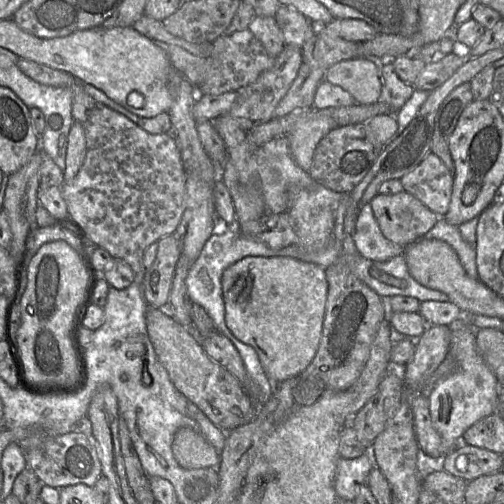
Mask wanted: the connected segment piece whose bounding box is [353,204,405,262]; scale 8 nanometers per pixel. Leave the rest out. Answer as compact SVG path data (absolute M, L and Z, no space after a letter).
M369 204L358 214L353 239L360 255L372 261L386 261L402 255L405 250L405 247L385 239Z

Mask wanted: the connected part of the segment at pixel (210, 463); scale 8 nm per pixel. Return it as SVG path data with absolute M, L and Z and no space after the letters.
M189 427L179 429L172 445L173 455L185 469L218 468L221 454L199 432Z

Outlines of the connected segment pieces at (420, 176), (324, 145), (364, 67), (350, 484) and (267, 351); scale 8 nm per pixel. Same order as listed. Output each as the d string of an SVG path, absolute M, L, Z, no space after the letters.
M432 152L409 173L400 178L404 190L414 195L431 211L443 216L449 208L453 173Z
M364 122L339 126L317 144L308 173L314 181L328 189L350 193L368 173L382 147Z
M365 57L344 60L331 66L324 80L347 91L355 103L374 104L380 101L380 61Z
M371 446L356 458L340 457L335 474L334 489L340 499L353 501L360 486L367 483L368 476L375 466L375 457Z
M248 256L228 267L221 283L227 327L255 349L273 385L300 375L314 359L321 338L328 293L325 268L290 256Z

